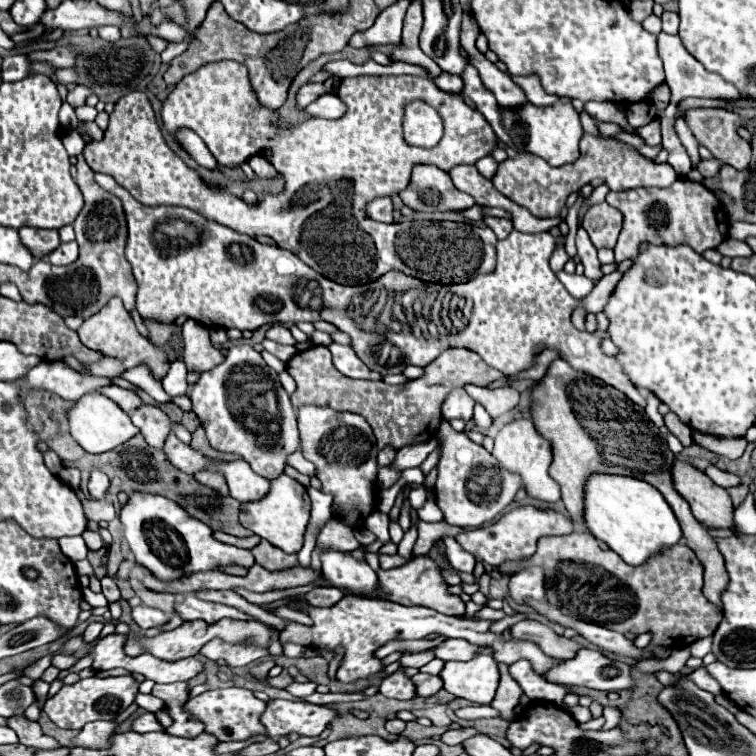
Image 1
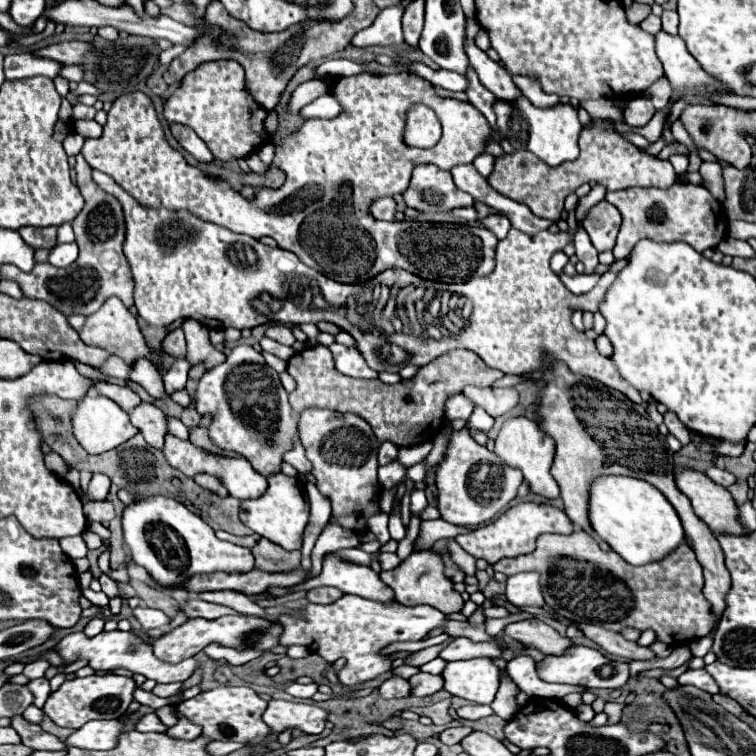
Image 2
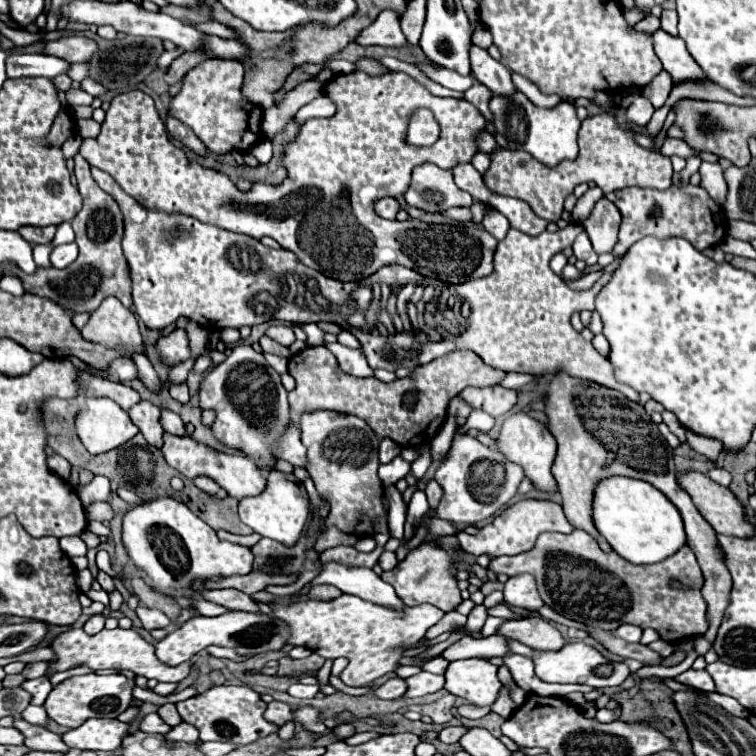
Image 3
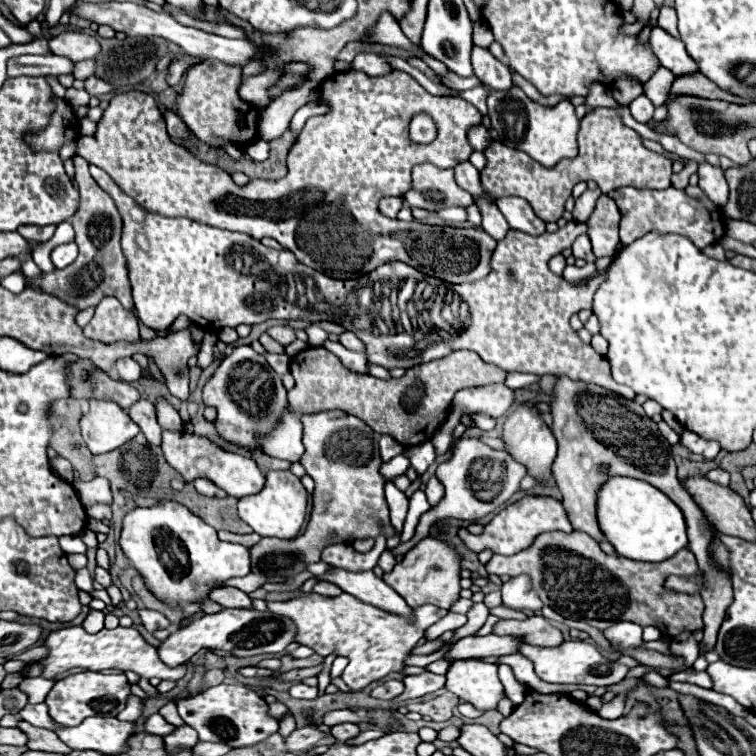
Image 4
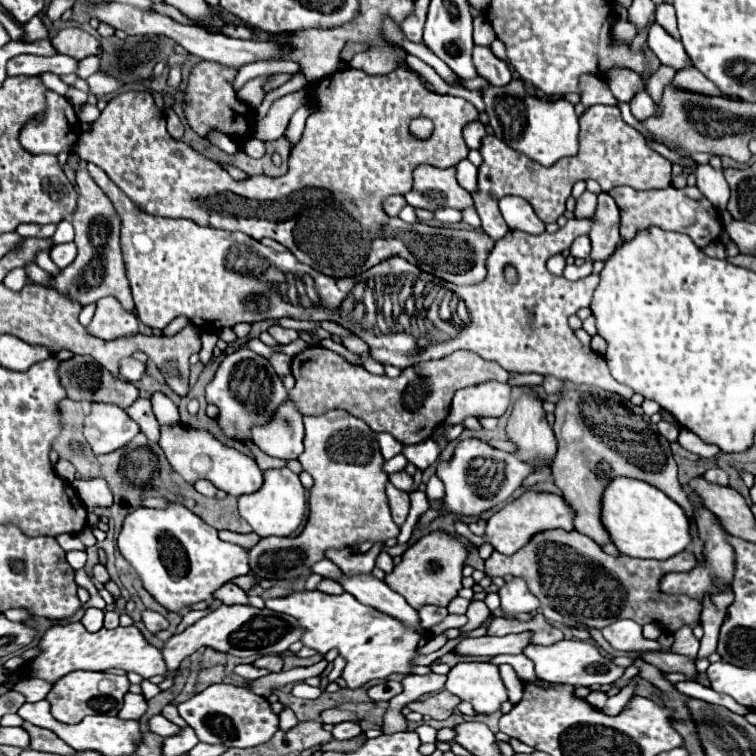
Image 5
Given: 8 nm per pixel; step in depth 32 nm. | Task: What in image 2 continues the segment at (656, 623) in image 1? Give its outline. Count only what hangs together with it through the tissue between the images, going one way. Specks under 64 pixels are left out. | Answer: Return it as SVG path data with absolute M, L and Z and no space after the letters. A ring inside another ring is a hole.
M576 530L568 536L544 534L538 538L538 546L532 556L524 554L504 558L492 568L506 576L538 572L544 602L568 620L588 620L588 624L600 624L614 632L624 626L638 630L652 628L658 640L670 646L682 646L702 638L714 626L710 606L702 596L702 568L688 544L680 544L680 548L668 554L662 562L632 566L626 560L620 560L612 550L602 552L592 536Z

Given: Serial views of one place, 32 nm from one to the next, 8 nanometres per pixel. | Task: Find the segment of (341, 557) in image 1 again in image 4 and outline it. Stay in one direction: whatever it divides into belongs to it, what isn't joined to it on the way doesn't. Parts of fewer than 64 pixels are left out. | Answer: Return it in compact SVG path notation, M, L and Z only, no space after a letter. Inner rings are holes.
M334 568L320 576L320 580L330 580L358 600L384 608L384 612L394 612L404 618L412 616L412 608L404 604L404 598L400 598L400 594L396 594L384 580L376 578L374 572L346 572L342 568Z

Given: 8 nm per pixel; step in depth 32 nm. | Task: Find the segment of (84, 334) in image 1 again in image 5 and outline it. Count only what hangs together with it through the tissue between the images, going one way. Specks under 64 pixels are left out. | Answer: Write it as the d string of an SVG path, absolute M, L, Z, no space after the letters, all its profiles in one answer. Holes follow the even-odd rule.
M100 298L96 302L96 314L88 324L88 332L112 340L118 336L128 336L138 332L138 318L134 312L126 312L116 298Z

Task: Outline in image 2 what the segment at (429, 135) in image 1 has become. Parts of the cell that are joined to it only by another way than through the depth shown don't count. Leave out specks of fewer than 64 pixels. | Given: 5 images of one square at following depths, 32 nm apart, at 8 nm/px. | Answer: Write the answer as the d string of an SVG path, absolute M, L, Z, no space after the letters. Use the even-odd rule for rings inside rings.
M412 106L406 120L406 134L404 140L410 146L430 148L438 142L438 136L442 134L440 122L436 114L428 106Z

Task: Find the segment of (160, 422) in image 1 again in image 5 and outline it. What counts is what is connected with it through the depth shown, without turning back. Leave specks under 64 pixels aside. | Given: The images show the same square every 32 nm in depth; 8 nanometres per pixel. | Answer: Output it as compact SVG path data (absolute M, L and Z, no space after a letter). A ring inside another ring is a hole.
M138 398L126 412L142 428L142 432L148 436L148 440L158 442L158 438L160 438L160 426L158 426L158 420L156 420L156 416L152 412L150 400Z

